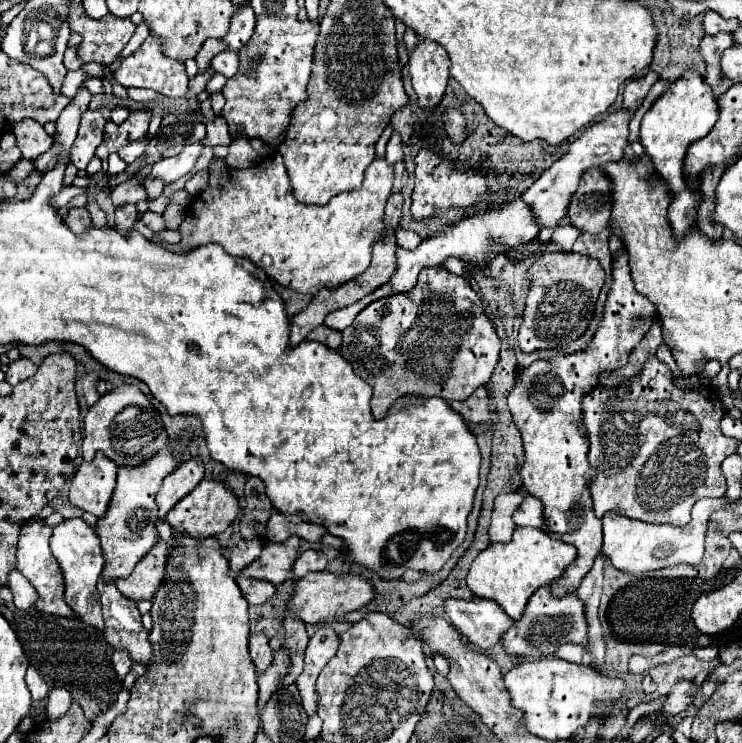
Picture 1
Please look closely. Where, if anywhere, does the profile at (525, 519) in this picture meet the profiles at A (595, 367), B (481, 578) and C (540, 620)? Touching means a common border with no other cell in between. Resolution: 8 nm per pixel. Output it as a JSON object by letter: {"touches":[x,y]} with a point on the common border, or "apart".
{"A":{"touches":[541,504]},"B":{"touches":[529,526]},"C":"apart"}

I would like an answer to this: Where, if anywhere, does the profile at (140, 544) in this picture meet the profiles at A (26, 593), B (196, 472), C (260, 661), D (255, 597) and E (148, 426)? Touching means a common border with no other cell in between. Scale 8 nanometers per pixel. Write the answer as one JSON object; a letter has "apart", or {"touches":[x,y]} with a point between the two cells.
{"A":"apart","B":{"touches":[160,488]},"C":"apart","D":"apart","E":{"touches":[145,461]}}

